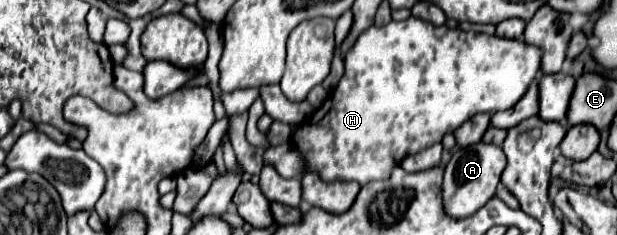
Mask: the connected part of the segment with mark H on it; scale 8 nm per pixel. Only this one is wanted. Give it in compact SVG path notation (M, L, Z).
M410 16L408 20L402 20L402 22L390 22L384 28L372 26L372 28L368 28L368 32L364 32L364 36L360 36L360 40L356 40L356 48L352 48L352 52L348 52L348 56L344 60L346 72L344 72L342 80L338 82L338 86L334 88L334 92L324 100L324 110L320 106L308 118L308 122L304 122L302 126L298 126L294 130L294 142L296 142L298 150L304 154L304 158L312 162L312 164L308 164L308 170L320 172L322 180L328 180L328 182L332 182L332 180L356 180L362 186L368 184L370 180L384 180L384 178L388 178L388 172L392 172L392 168L402 162L404 156L416 154L418 150L440 142L446 132L454 132L470 116L474 116L478 112L494 114L498 110L510 110L526 94L528 86L538 78L540 64L542 64L542 50L538 46L524 44L524 40L508 40L508 38L488 36L484 32L464 32L460 28L450 30L448 26L434 26L434 24L420 20L420 18L414 18L414 16Z

